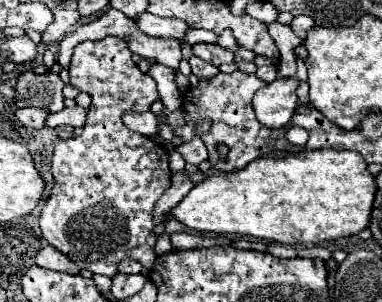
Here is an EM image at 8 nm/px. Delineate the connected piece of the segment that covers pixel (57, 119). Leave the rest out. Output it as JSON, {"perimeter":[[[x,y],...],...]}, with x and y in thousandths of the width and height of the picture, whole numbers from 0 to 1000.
{"perimeter":[[[170,354],[152,374],[136,374],[120,401],[120,421],[152,421],[152,414],[186,414],[194,424],[217,421],[225,401],[228,364],[215,354]]]}

